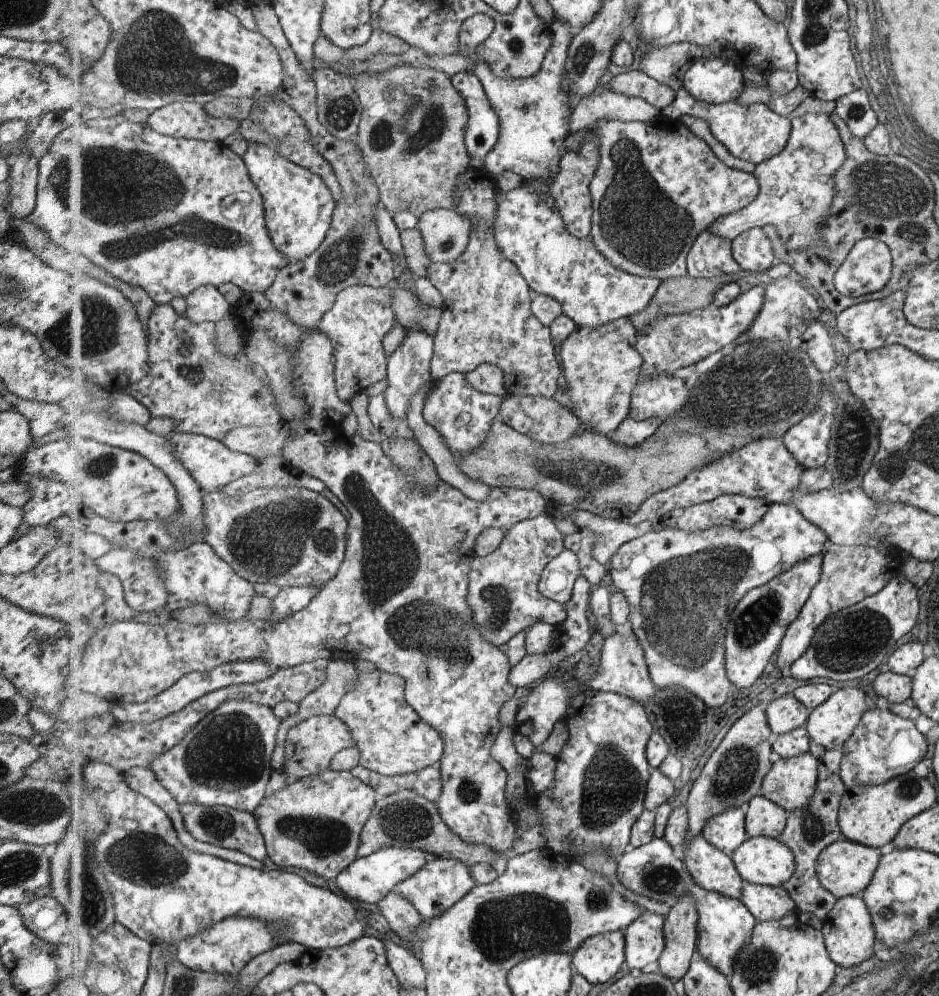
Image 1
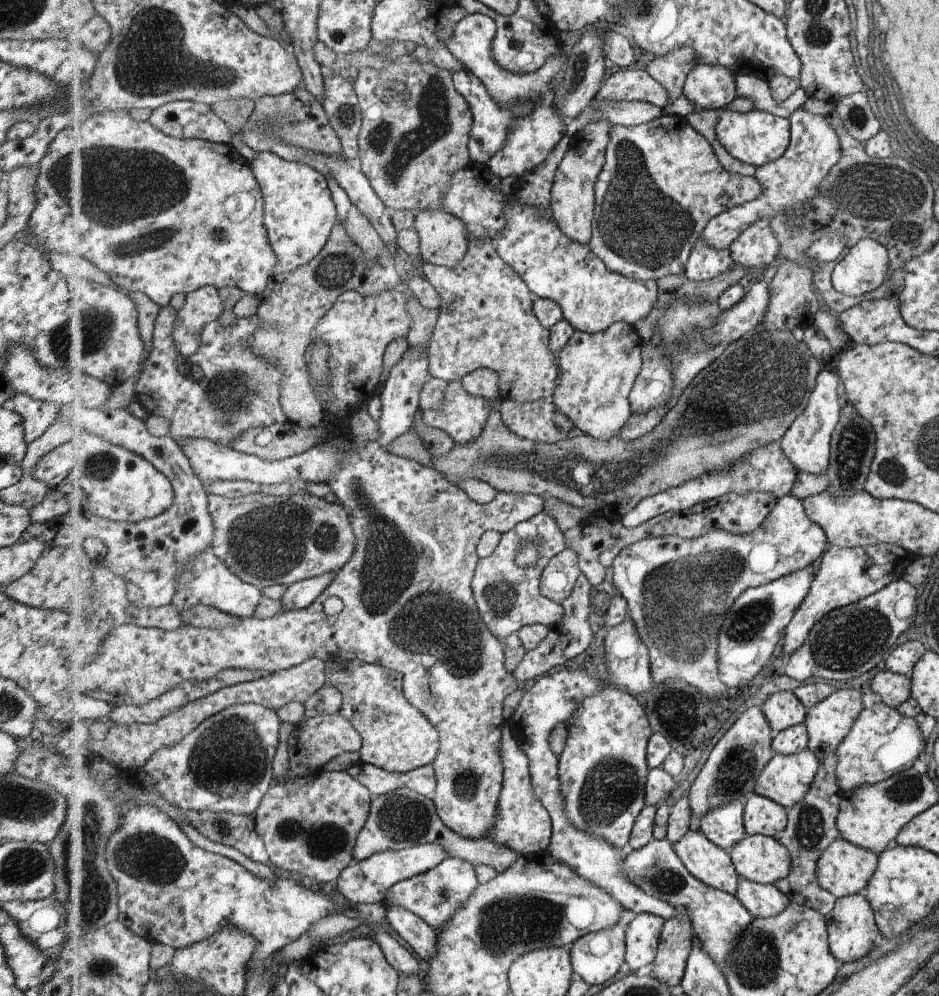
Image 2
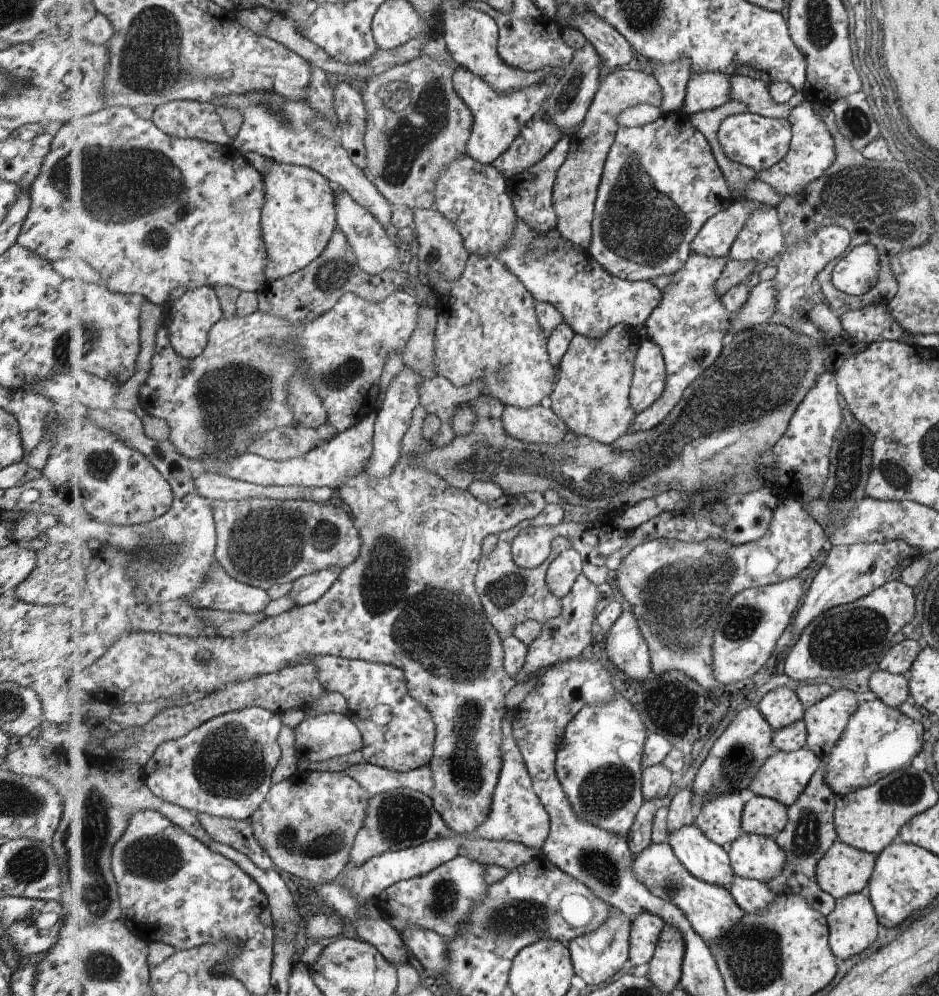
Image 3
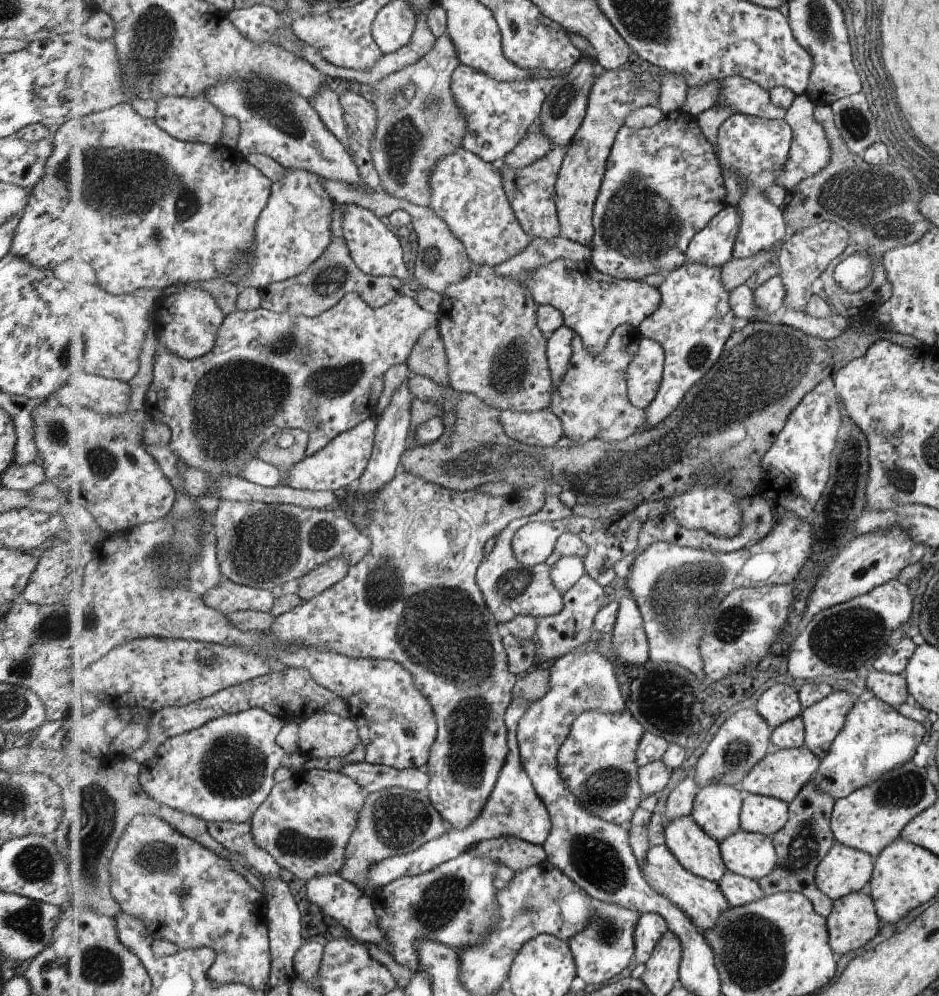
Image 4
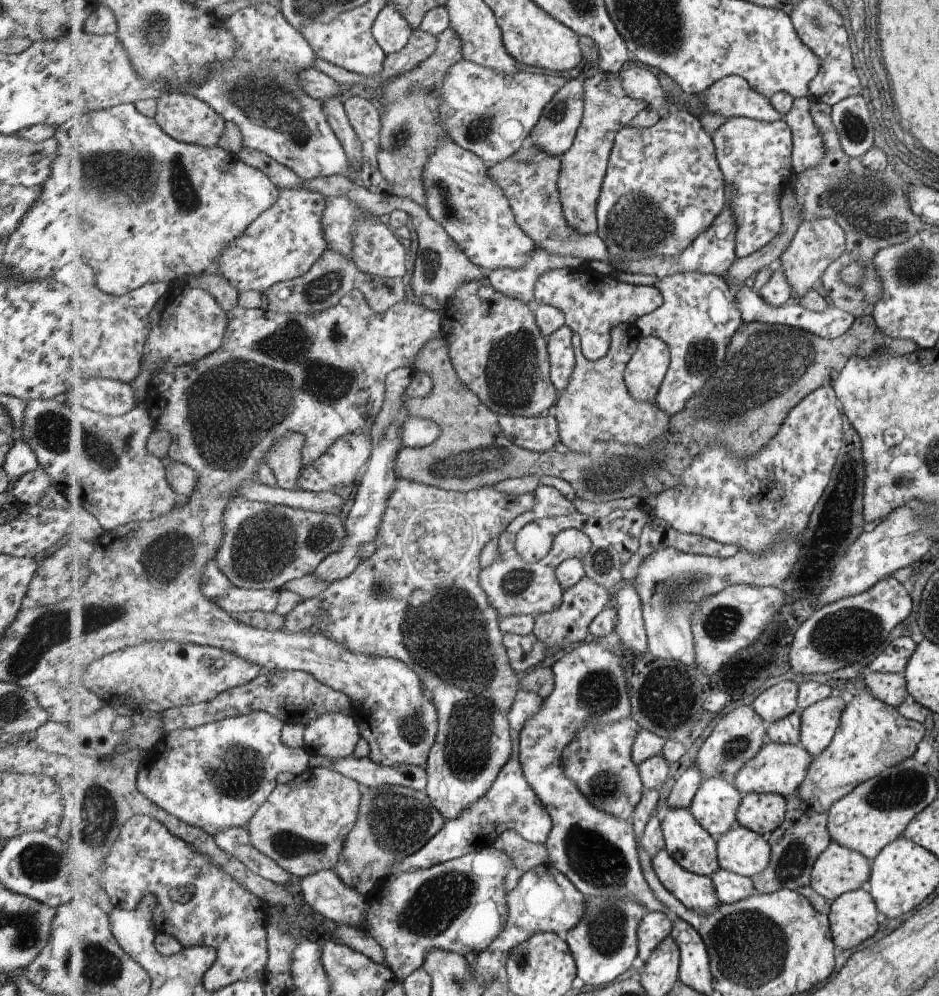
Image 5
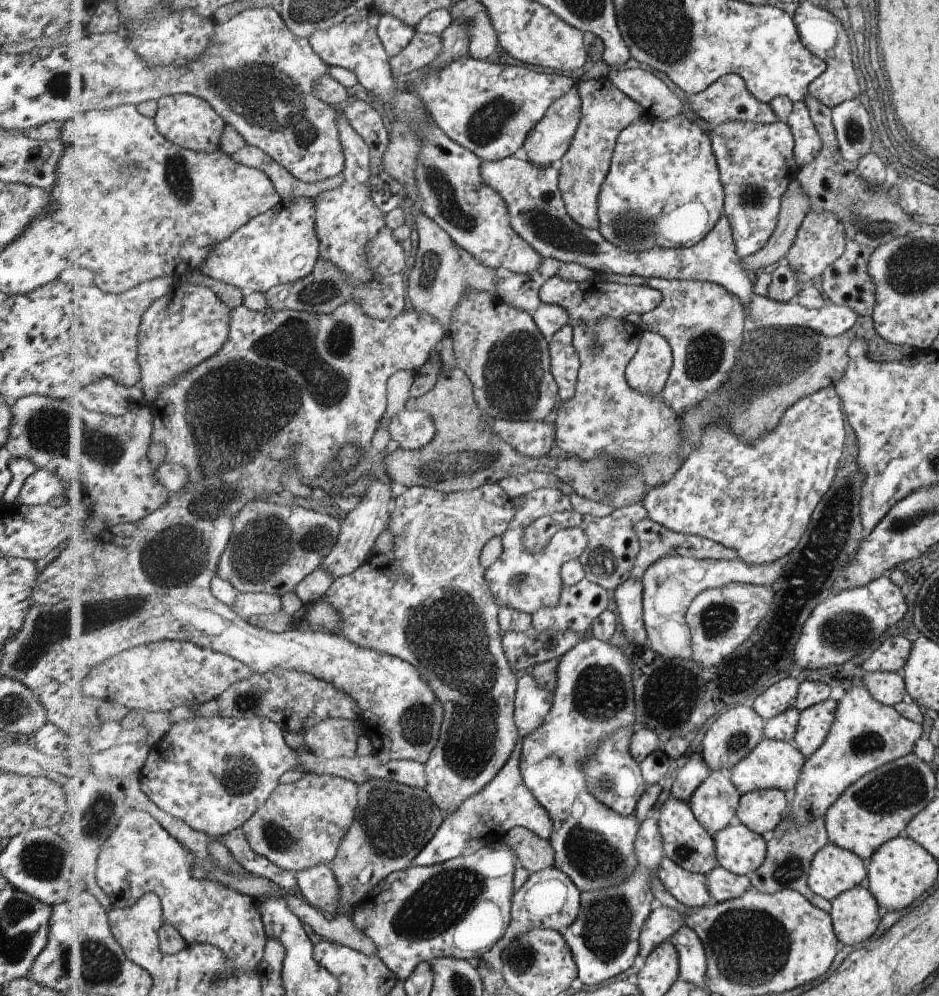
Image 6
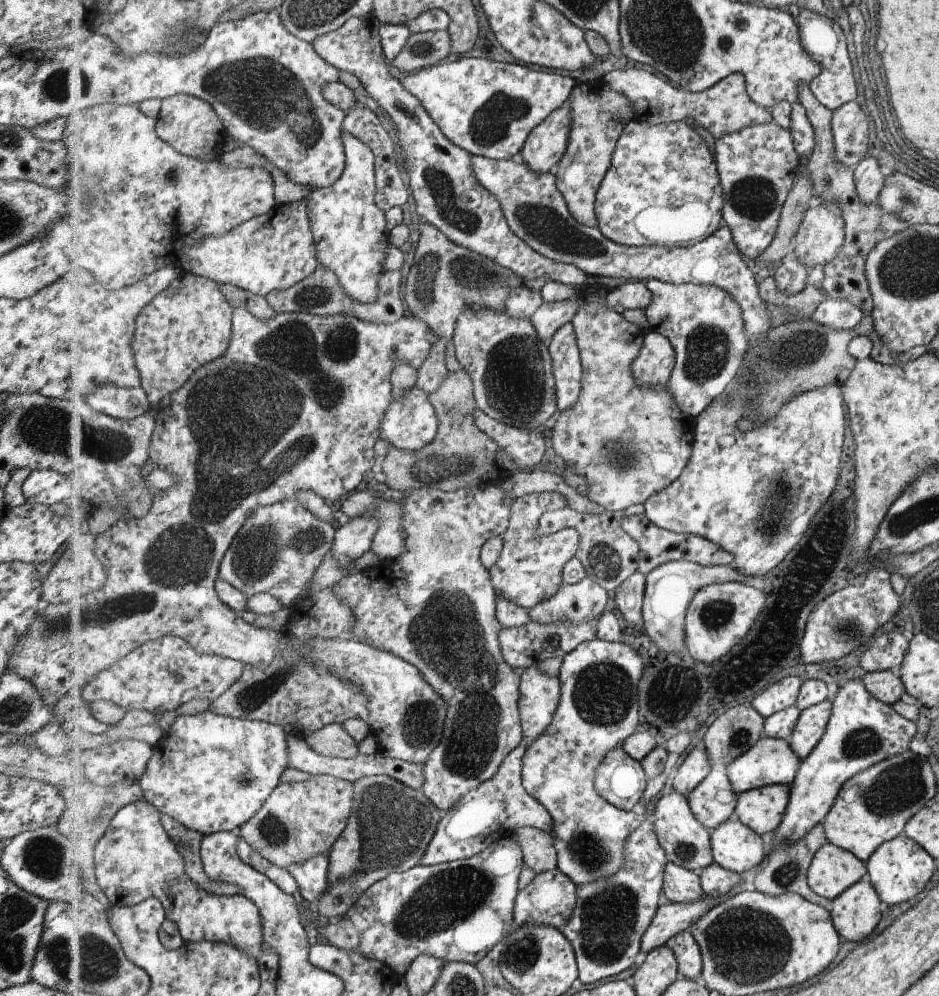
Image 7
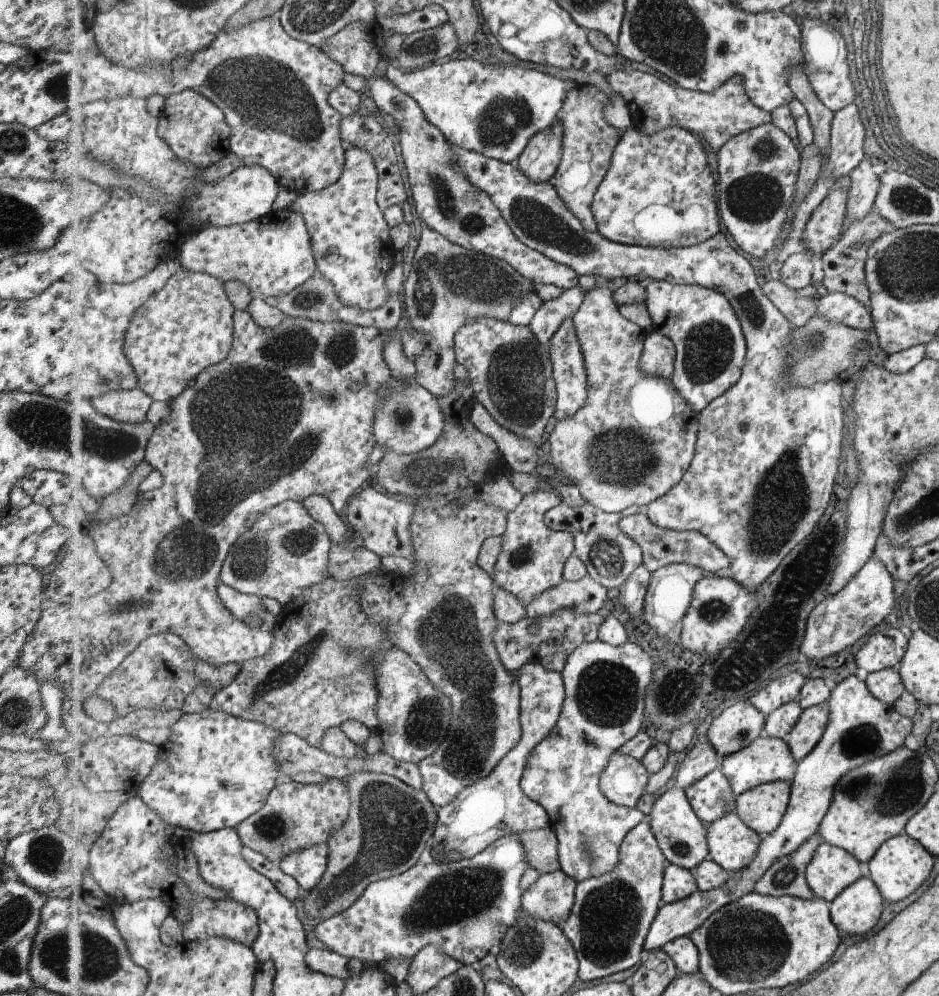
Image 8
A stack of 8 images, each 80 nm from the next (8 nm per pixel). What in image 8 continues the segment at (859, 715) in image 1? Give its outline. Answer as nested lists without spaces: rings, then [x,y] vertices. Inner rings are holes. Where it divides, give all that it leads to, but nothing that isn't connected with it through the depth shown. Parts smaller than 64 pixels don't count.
[[[827,701],[804,710],[799,723],[787,737],[795,760],[801,762],[814,752],[829,723],[830,705]]]

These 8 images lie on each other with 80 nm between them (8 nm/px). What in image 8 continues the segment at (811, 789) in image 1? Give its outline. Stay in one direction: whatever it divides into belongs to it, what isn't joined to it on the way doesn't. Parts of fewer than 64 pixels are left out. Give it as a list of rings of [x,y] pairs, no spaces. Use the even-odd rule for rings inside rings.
[[[763,734],[754,744],[725,756],[722,762],[723,773],[726,774],[737,796],[777,780],[794,781],[800,762],[795,760],[787,739],[779,739]]]

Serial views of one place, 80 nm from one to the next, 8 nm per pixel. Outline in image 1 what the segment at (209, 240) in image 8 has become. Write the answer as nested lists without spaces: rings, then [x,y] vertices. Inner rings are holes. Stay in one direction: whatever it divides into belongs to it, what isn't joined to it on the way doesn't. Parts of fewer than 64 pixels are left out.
[[[250,143],[242,156],[266,205],[266,221],[274,245],[288,258],[288,264],[312,255],[329,232],[337,200],[322,176],[287,160],[272,146]]]

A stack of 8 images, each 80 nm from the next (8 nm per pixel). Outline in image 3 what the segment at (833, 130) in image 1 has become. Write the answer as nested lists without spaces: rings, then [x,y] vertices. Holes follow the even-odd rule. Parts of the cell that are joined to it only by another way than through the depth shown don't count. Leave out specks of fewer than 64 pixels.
[[[809,99],[795,107],[788,119],[794,131],[790,151],[775,166],[758,172],[758,177],[778,192],[781,202],[788,197],[803,195],[806,188],[819,180],[838,158],[834,136],[823,117],[813,110]],[[740,200],[727,210],[712,216],[695,237],[691,253],[703,253],[710,257],[729,258],[730,250],[746,227],[751,215],[764,203]]]

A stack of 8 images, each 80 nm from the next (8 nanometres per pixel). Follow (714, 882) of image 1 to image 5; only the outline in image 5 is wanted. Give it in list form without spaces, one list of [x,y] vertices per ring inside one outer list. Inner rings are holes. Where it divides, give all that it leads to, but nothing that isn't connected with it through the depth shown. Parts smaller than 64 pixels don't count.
[[[669,808],[665,818],[662,820],[666,849],[671,853],[683,868],[691,872],[711,877],[719,871],[722,866],[718,857],[718,840],[711,836],[710,832],[699,824],[689,809]]]

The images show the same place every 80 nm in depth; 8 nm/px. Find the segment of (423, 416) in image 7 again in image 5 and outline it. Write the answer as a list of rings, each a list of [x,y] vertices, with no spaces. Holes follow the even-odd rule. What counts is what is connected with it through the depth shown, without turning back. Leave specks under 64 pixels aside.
[[[412,414],[402,427],[403,440],[407,447],[419,448],[433,444],[443,432],[442,425],[430,418],[415,417]]]

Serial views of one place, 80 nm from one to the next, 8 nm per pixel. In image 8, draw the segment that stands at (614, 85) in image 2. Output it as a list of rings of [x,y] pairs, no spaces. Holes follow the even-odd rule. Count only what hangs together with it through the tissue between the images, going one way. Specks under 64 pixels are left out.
[[[582,82],[567,92],[567,99],[559,119],[565,128],[563,136],[563,157],[559,172],[555,174],[555,188],[559,188],[559,197],[566,206],[582,221],[590,231],[598,230],[593,204],[596,192],[602,185],[610,169],[615,147],[618,146],[623,132],[615,128],[605,118],[606,110],[614,105],[613,98],[594,84]]]

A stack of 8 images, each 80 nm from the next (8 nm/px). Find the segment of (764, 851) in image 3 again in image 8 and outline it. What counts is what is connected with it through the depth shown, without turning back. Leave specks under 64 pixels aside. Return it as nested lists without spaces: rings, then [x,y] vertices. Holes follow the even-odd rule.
[[[731,812],[707,828],[711,860],[730,873],[748,868],[758,856],[761,836],[737,813]]]

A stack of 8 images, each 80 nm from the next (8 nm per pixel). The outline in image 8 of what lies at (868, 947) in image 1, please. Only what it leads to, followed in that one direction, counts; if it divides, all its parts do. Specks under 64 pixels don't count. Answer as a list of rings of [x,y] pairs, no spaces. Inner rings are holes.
[[[861,876],[830,906],[834,924],[844,936],[865,936],[877,926],[885,900],[871,878]]]

